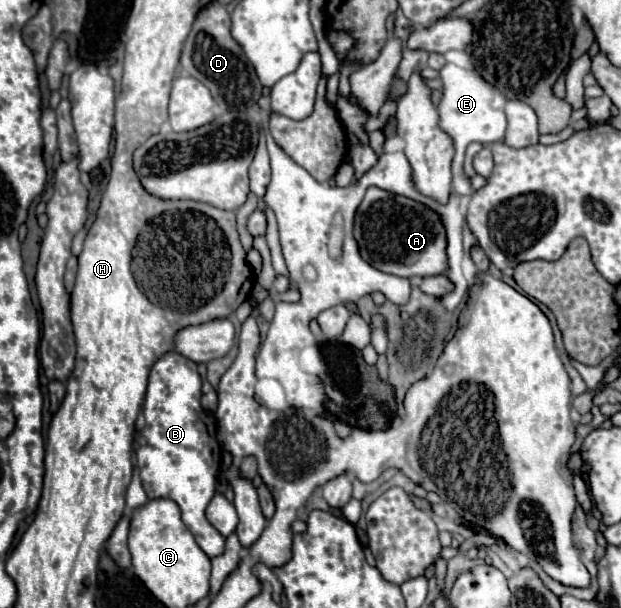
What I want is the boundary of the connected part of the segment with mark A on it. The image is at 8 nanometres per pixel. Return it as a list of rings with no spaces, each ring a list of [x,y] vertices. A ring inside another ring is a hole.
[[[369,187],[355,215],[353,235],[359,245],[361,257],[383,273],[409,279],[439,275],[447,271],[445,229],[439,221],[439,215],[413,199],[393,195],[379,187]]]

